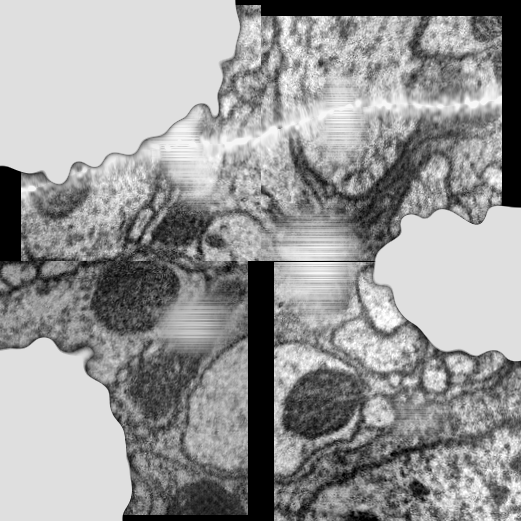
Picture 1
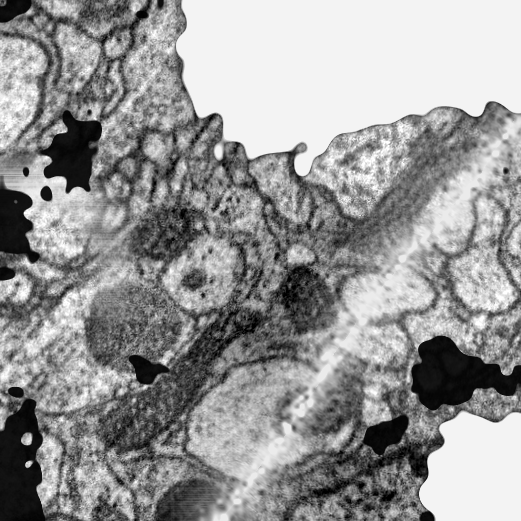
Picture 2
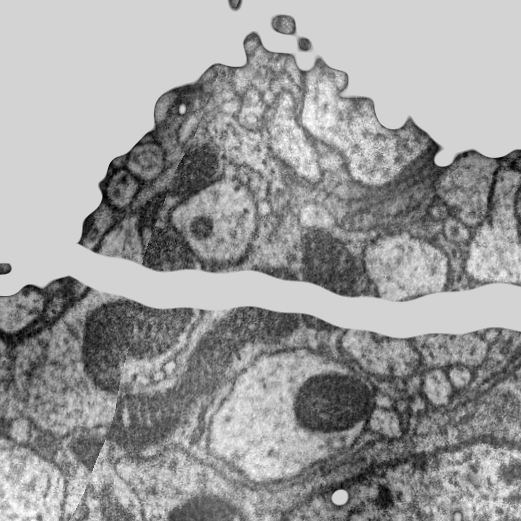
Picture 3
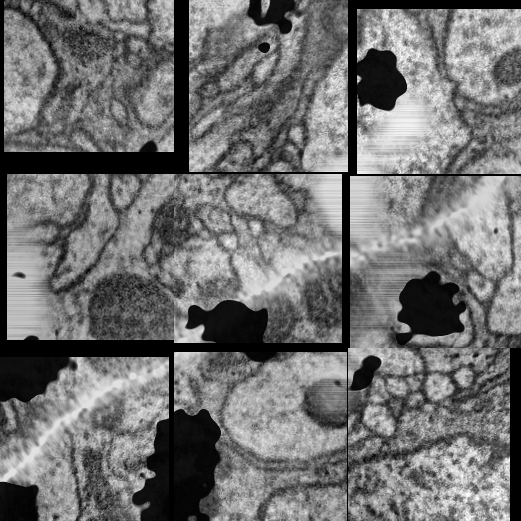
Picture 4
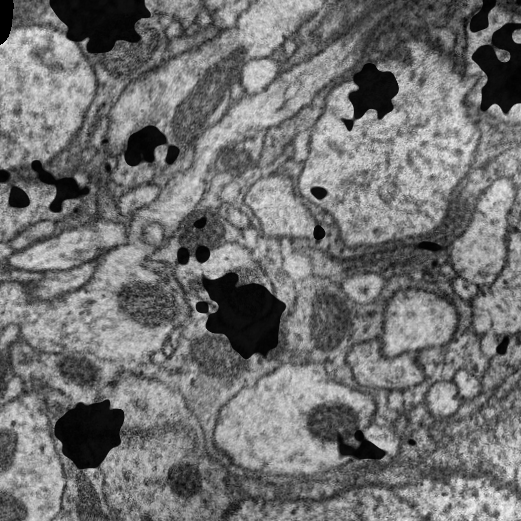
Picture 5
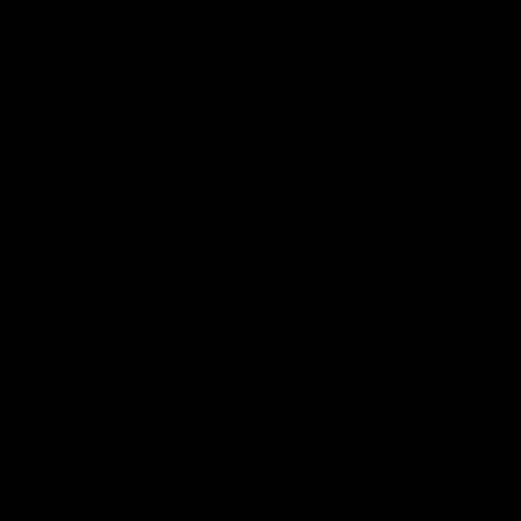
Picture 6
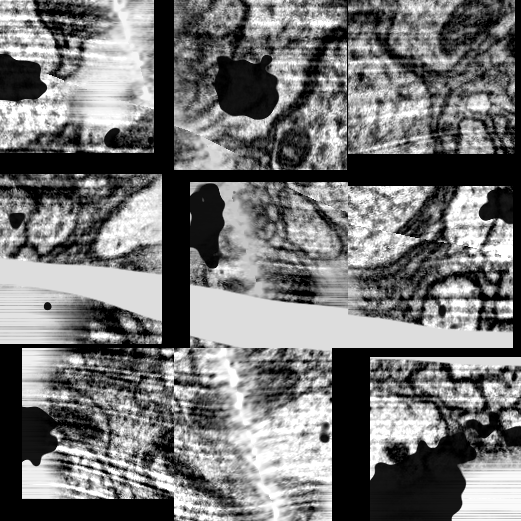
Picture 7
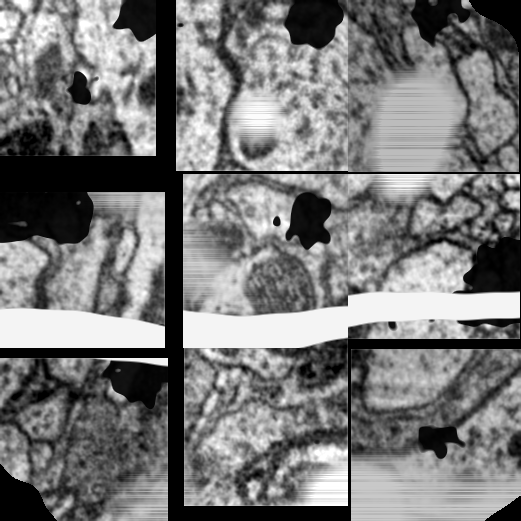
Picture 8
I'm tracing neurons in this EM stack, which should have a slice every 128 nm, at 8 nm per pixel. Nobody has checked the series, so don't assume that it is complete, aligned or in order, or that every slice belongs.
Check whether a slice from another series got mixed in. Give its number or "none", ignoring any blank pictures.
none

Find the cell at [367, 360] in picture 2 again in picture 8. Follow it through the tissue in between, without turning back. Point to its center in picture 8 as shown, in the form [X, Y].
[428, 214]

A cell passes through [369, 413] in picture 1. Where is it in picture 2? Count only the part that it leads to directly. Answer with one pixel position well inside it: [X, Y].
[379, 416]

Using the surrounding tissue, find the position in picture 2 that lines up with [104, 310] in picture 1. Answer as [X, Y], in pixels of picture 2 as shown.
[99, 338]

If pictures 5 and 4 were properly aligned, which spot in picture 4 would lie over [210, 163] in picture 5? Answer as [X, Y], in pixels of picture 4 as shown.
[200, 163]

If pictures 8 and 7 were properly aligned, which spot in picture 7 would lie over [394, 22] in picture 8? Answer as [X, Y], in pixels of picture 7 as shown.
[465, 112]

